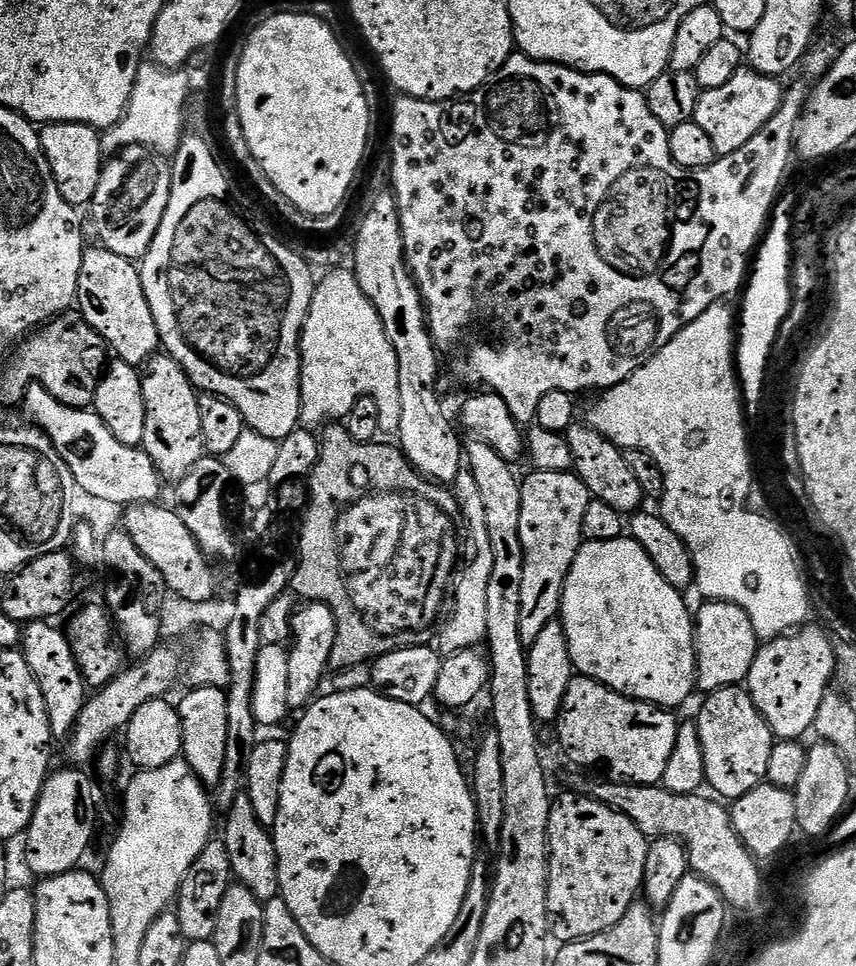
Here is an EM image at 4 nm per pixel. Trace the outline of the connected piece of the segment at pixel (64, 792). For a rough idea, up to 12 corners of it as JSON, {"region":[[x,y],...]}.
{"region":[[53,771],[22,837],[36,878],[73,871],[96,832],[96,788]]}

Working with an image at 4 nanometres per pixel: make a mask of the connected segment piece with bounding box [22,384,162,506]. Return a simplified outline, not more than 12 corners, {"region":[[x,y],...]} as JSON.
{"region":[[40,384],[22,401],[76,488],[123,506],[161,499],[143,447]]}

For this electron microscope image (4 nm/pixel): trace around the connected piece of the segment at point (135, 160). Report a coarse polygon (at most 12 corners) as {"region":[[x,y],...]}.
{"region":[[137,144],[100,172],[99,243],[143,261],[170,202],[172,166]]}

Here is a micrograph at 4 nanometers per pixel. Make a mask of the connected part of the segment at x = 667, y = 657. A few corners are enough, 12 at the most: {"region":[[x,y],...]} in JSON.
{"region":[[630,538],[581,543],[558,617],[573,669],[676,710],[681,589]]}

